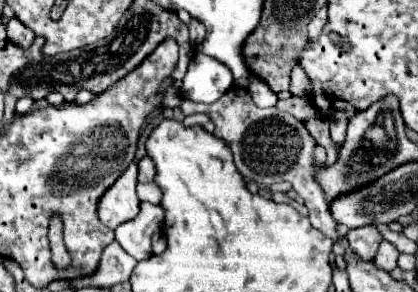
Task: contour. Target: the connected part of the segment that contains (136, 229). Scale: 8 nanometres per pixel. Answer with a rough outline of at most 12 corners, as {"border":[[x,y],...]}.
{"border":[[160,205],[116,227],[116,241],[134,259],[152,255],[150,237],[162,227]]}

